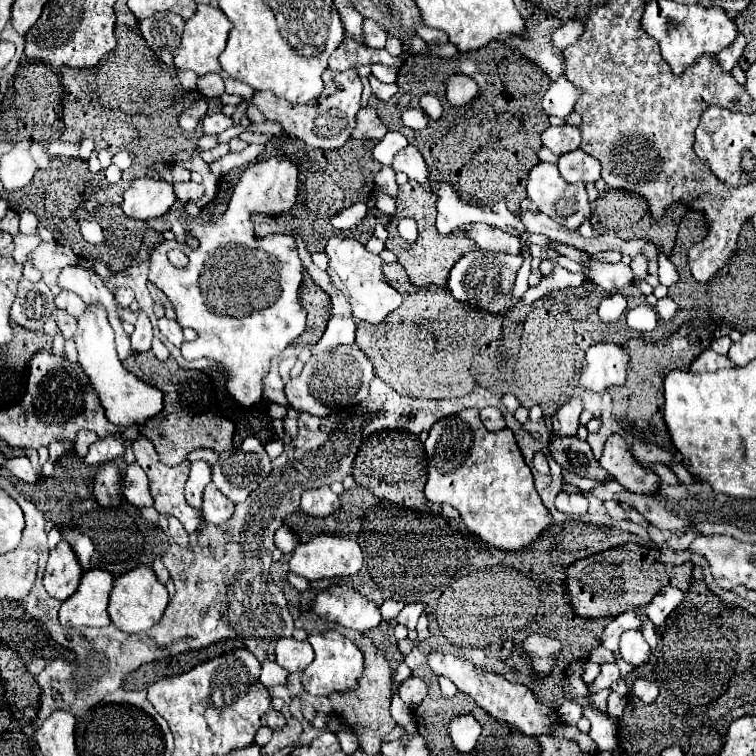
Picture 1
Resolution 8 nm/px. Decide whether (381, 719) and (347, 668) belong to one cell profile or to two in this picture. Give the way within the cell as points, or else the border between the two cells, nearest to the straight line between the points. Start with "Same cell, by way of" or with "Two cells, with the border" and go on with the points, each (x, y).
Two cells, with the border (329, 696), (331, 694), (346, 694), (348, 691), (355, 691), (358, 688), (359, 680), (362, 678), (365, 669), (365, 659), (361, 648), (352, 641)

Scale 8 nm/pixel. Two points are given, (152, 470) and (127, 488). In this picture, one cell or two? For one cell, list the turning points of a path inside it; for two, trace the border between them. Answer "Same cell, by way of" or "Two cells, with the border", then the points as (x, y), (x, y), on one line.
Two cells, with the border (136, 463), (138, 463), (143, 468), (143, 471), (145, 471), (148, 477), (149, 490), (154, 499), (153, 507)

